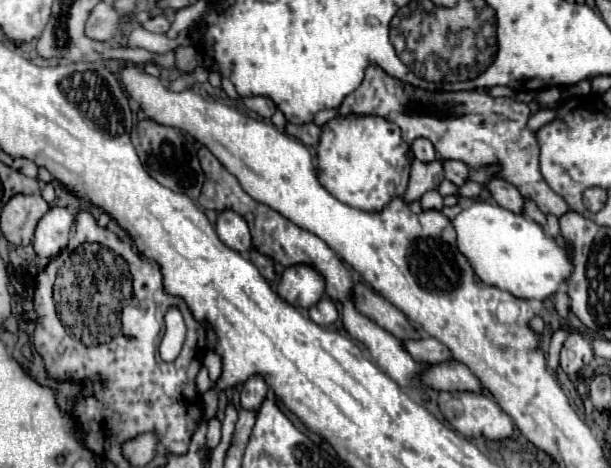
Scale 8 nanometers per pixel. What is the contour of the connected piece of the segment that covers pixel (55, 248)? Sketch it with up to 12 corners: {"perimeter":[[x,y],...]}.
{"perimeter":[[50,207],[34,233],[40,257],[58,255],[68,243],[74,215]]}

